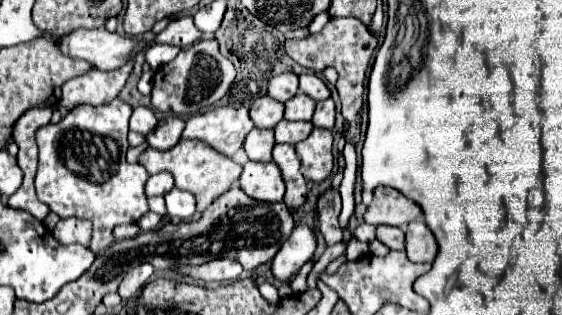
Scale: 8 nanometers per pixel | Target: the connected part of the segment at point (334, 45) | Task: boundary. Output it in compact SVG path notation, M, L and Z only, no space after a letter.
M331 16L327 26L319 34L309 34L301 40L287 40L283 50L301 66L311 68L315 72L323 72L325 68L335 68L339 74L339 98L341 98L341 114L347 120L349 128L345 130L345 140L359 144L361 124L359 124L359 112L363 106L363 90L365 90L365 72L371 62L371 56L377 48L377 38L369 34L369 30L353 16L347 18L335 18Z

